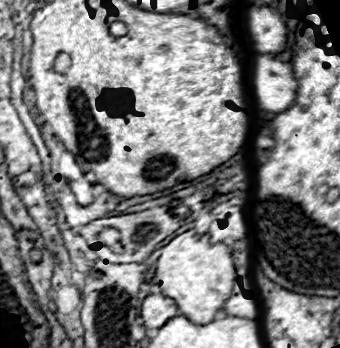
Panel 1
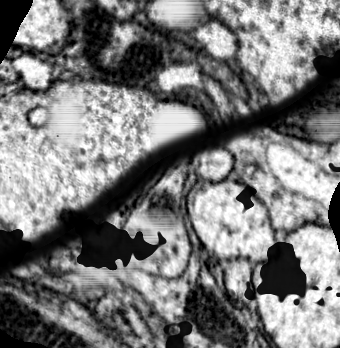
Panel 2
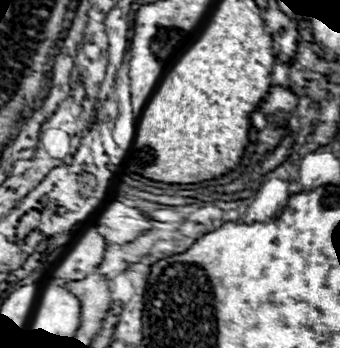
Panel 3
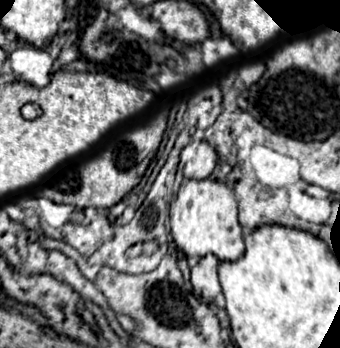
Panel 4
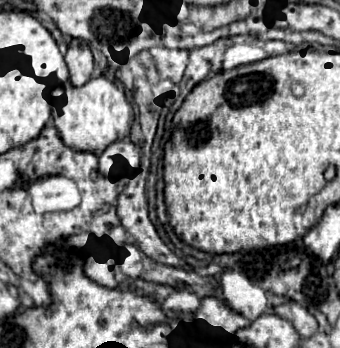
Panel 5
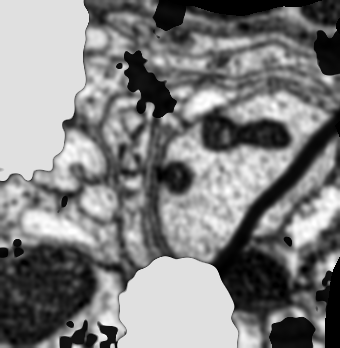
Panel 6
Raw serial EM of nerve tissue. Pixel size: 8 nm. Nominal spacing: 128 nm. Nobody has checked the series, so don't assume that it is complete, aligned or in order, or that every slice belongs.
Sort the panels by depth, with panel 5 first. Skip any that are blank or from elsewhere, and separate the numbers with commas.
5, 4, 2, 1, 6, 3

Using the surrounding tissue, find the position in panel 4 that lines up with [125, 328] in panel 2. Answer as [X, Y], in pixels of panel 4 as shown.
[84, 325]

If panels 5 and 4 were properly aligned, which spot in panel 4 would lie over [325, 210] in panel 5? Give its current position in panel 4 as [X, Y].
[48, 81]

